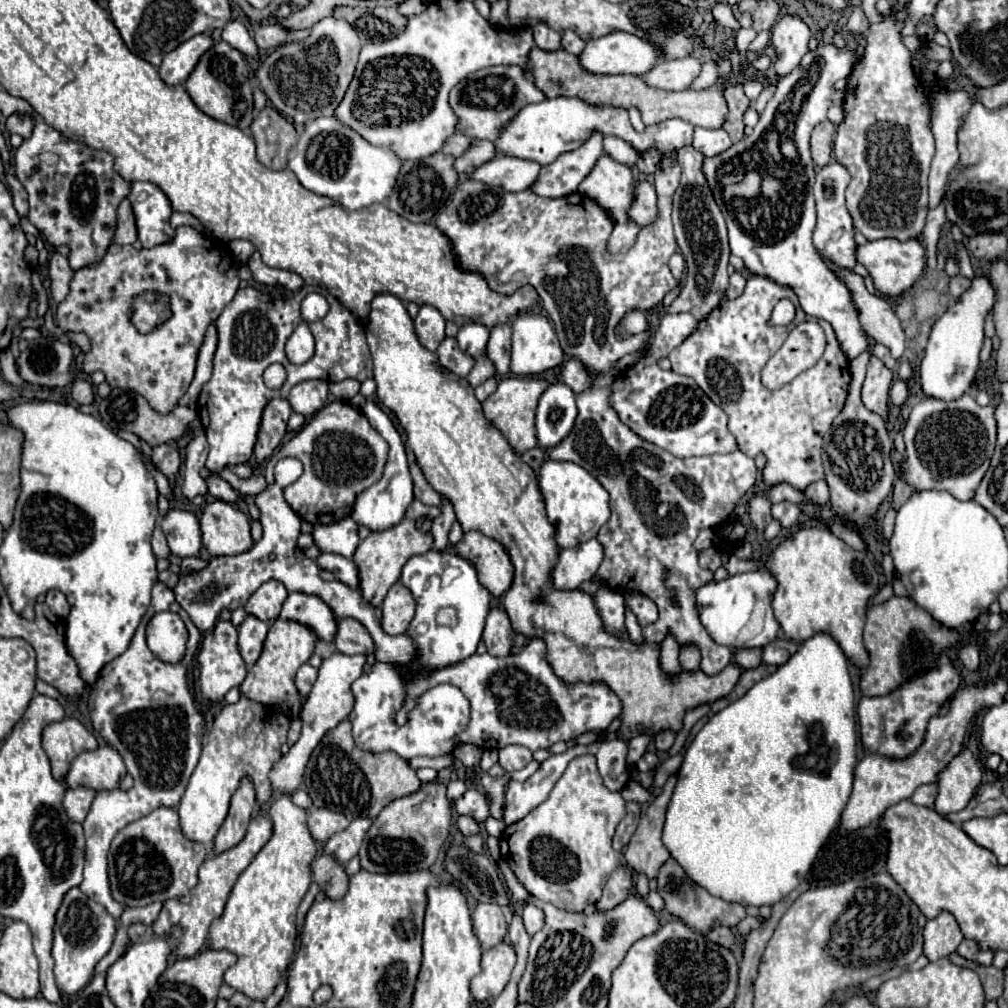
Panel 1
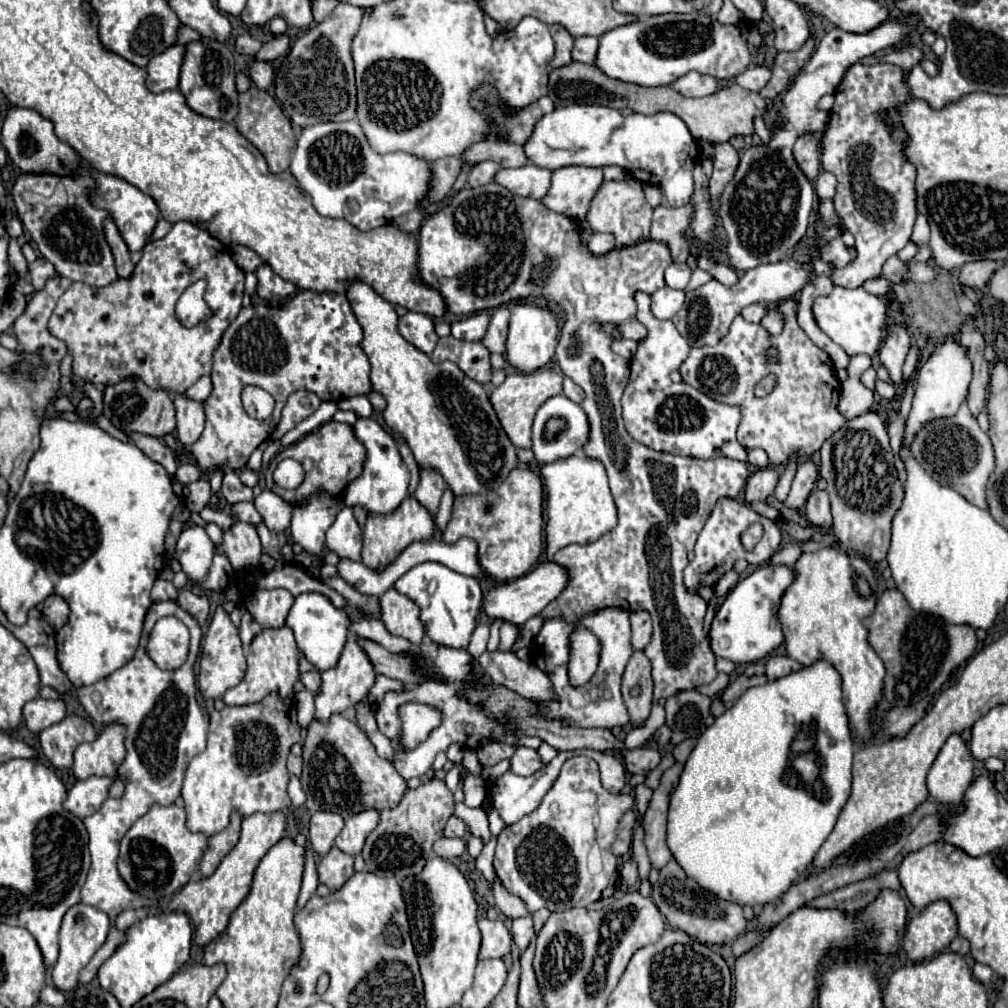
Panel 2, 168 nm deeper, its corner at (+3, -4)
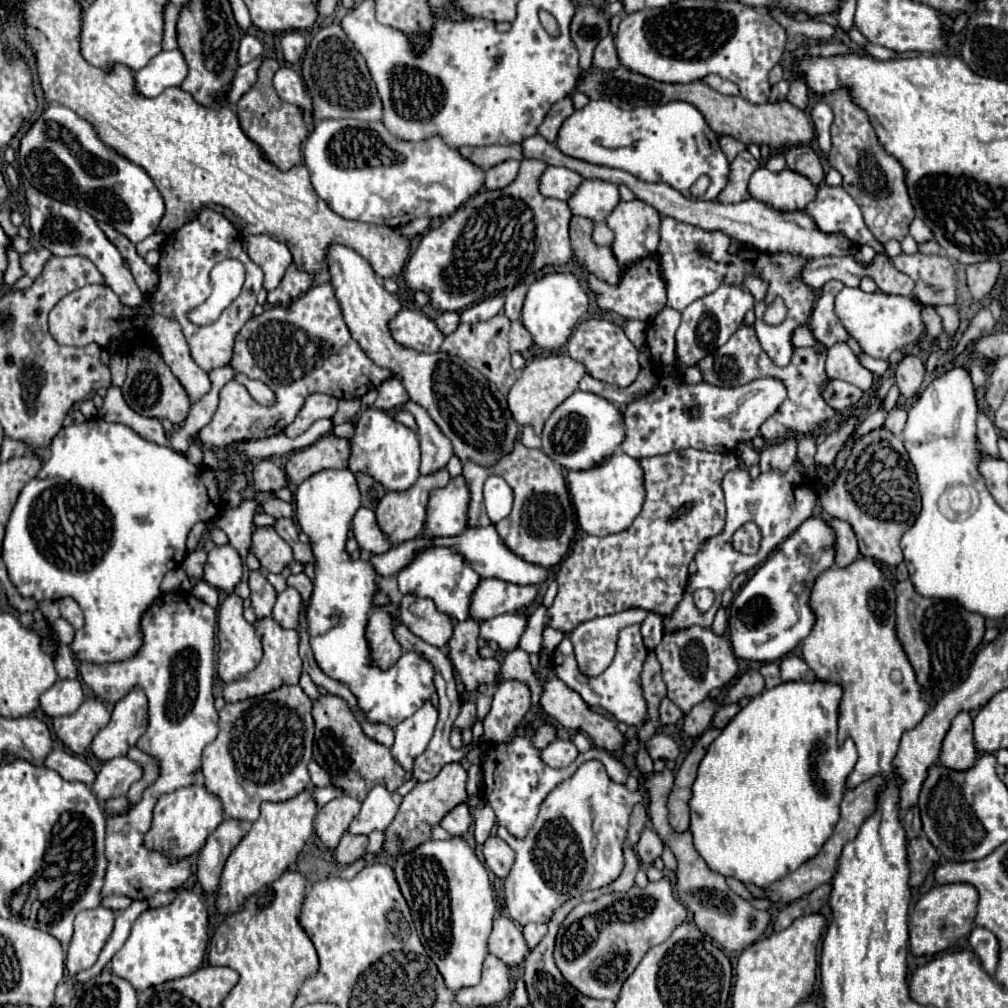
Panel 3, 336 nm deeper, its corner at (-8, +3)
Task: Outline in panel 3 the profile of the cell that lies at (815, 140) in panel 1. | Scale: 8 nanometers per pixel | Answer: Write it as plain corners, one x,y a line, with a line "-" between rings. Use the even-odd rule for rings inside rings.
800,146
800,148
790,148
786,152
786,166
802,176
806,176
814,186
818,186
824,180
824,168
822,162
810,146

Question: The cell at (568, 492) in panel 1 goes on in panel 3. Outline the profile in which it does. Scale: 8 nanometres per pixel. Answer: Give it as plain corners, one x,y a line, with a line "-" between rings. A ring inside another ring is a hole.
622,450
610,456
602,466
586,472
568,472
568,486
572,502
576,506
578,524
586,534
592,536
608,536
626,530
642,510
646,498
642,484
642,466
636,458
626,456

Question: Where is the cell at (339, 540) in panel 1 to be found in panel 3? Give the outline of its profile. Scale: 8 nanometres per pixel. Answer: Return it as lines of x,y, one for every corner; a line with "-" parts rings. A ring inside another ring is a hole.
358,508
352,520
352,530
362,550
368,550
372,554
384,554
392,548
392,544
386,540
386,534
380,530
376,522
374,510
370,508

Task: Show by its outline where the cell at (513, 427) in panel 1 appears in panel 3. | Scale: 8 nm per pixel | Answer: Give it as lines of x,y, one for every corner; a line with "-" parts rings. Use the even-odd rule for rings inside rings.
550,354
542,358
534,358
526,368
520,372
516,384
508,394
508,406
518,422
518,426
534,426
534,432
540,434
544,422
550,418
556,406
560,406
574,390
578,390
580,378
586,374
584,364
572,360
568,354

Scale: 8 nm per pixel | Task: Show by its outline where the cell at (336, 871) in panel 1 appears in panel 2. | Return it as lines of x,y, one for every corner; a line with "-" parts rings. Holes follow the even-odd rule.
333,847
317,863
317,873
319,873
319,881
323,885
327,885
329,889
337,891
355,873
353,871
353,857
347,855
347,853
343,853
343,851
339,851
337,847

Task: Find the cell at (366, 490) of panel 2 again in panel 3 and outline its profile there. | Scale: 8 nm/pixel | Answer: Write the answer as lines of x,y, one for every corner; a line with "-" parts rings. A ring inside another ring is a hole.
374,406
366,408
358,416
354,428
356,434
350,442
350,460
348,460
348,468
352,472
366,472
374,480
378,480
386,490
396,492
410,488
418,480
420,456
418,456
418,436
414,430
410,430
400,422
394,422
384,410

